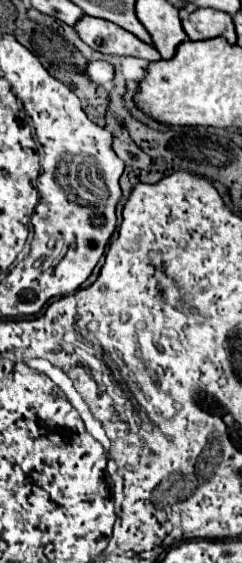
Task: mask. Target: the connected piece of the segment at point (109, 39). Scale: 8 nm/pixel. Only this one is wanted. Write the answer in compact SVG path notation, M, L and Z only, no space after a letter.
M83 16L77 24L75 30L79 32L81 40L91 46L93 50L109 56L135 56L135 58L145 58L149 62L161 60L159 52L137 40L131 32L119 28L117 24L109 24L109 20L101 18L91 18Z

